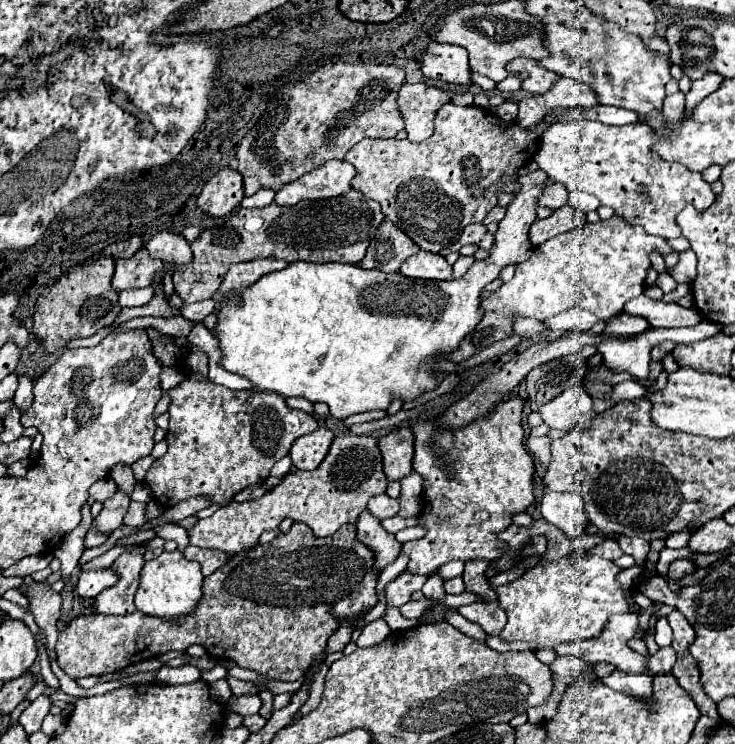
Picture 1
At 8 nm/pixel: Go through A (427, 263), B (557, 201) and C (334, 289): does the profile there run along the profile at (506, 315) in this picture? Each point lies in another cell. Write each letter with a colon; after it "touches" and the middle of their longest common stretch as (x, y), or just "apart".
A: apart
B: apart
C: touches (466, 334)

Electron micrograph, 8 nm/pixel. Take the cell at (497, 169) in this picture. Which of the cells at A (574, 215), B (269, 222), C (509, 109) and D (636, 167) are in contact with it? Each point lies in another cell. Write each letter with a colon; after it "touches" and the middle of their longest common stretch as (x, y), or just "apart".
A: apart
B: touches (372, 199)
C: touches (502, 118)
D: touches (538, 143)

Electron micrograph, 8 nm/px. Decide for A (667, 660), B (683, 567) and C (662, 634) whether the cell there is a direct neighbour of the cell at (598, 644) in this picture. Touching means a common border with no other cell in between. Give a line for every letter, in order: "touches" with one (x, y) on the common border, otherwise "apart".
A: touches (646, 664)
B: apart
C: apart

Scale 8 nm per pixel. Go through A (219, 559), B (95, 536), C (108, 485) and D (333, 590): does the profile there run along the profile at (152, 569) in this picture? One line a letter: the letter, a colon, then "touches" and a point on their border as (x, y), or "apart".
A: touches (194, 561)
B: apart
C: apart
D: touches (177, 615)

